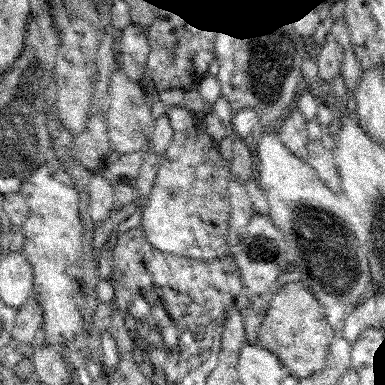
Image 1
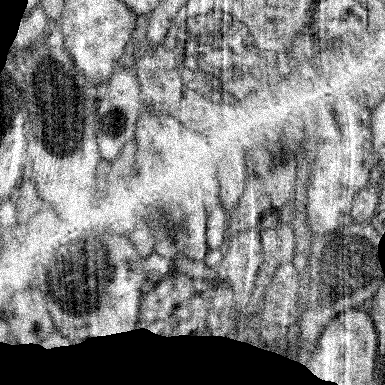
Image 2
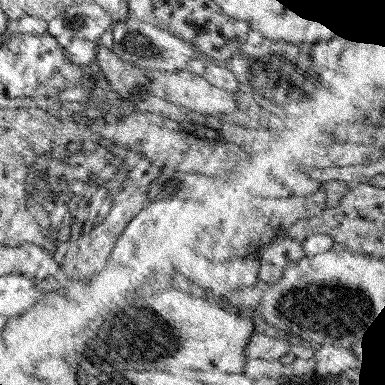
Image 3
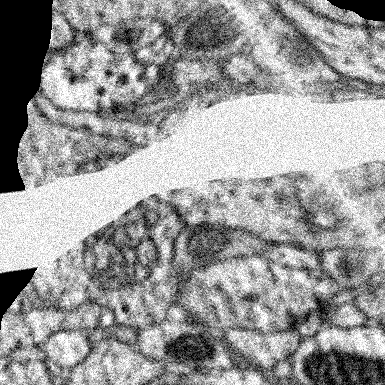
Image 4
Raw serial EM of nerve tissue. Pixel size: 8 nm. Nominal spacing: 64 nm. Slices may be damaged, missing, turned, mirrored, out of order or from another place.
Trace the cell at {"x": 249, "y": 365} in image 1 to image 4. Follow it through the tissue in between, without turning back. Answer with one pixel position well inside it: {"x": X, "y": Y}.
{"x": 68, "y": 349}

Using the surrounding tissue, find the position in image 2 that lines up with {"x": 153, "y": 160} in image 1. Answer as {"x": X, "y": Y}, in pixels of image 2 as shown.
{"x": 225, "y": 209}

